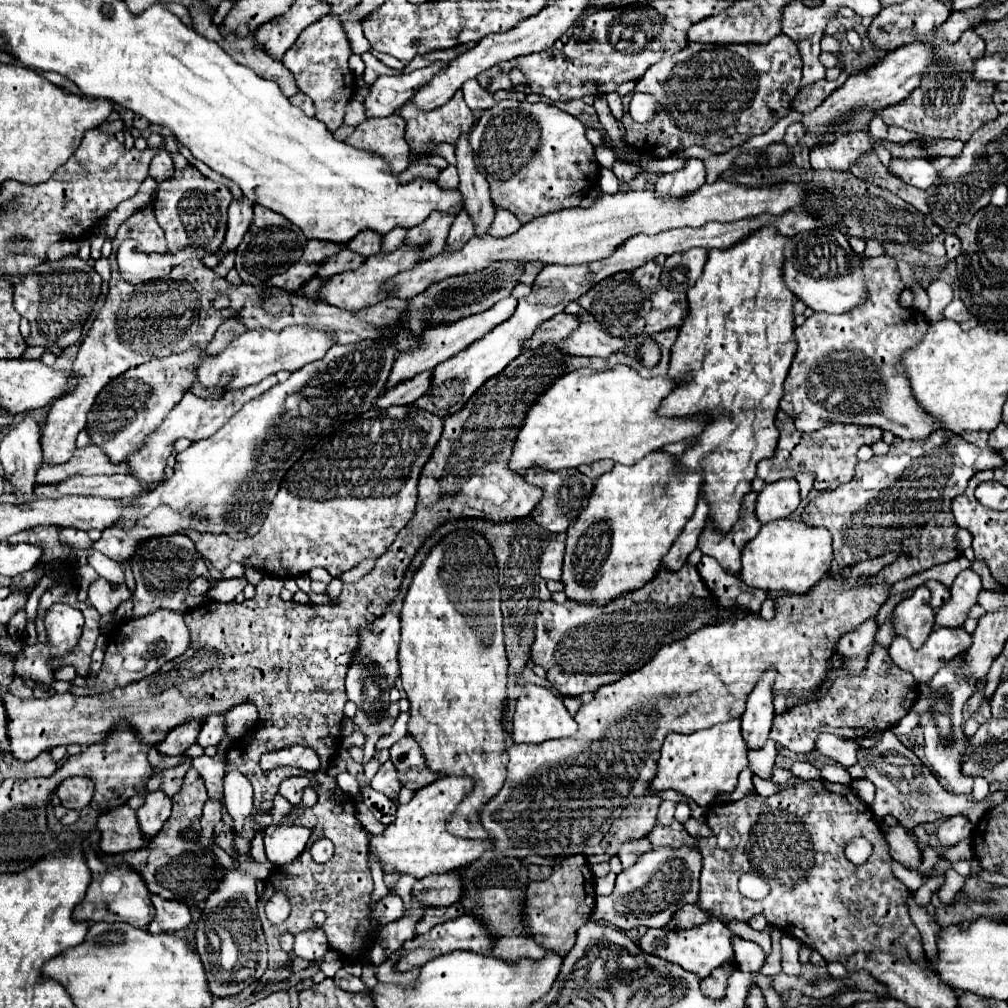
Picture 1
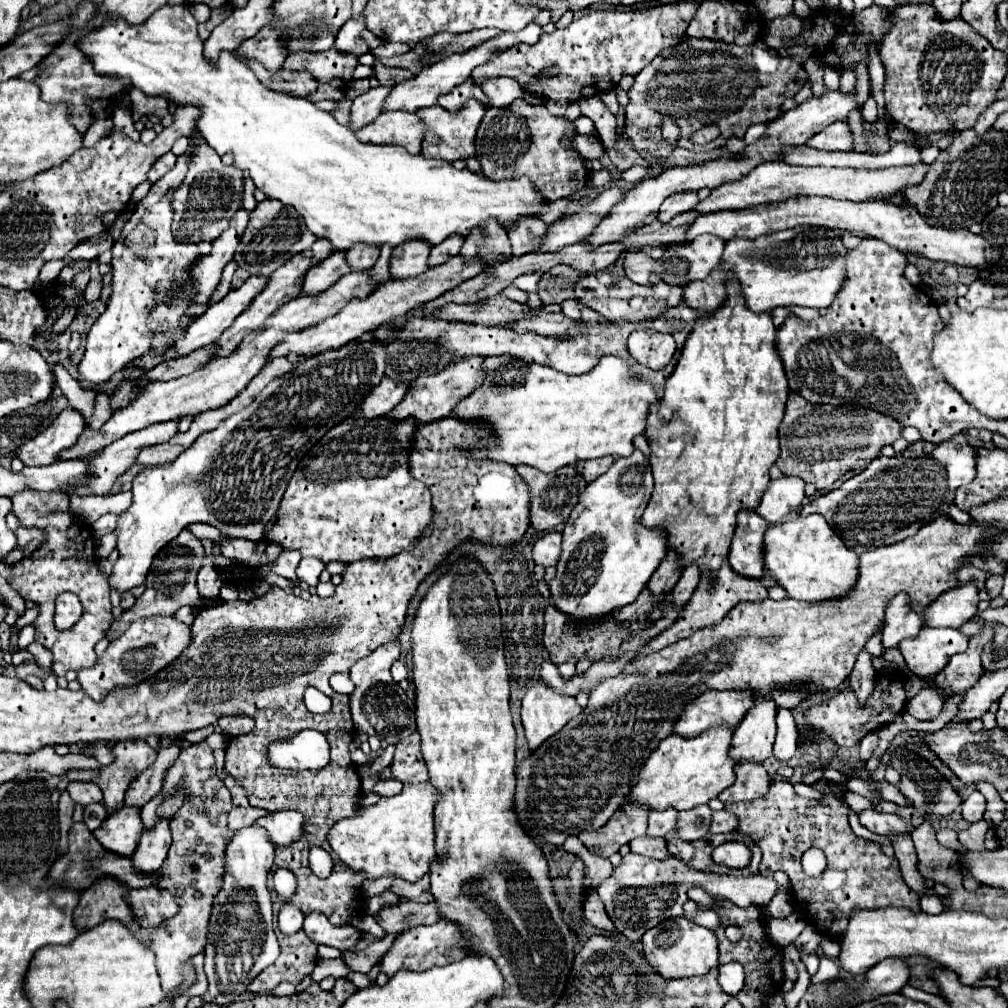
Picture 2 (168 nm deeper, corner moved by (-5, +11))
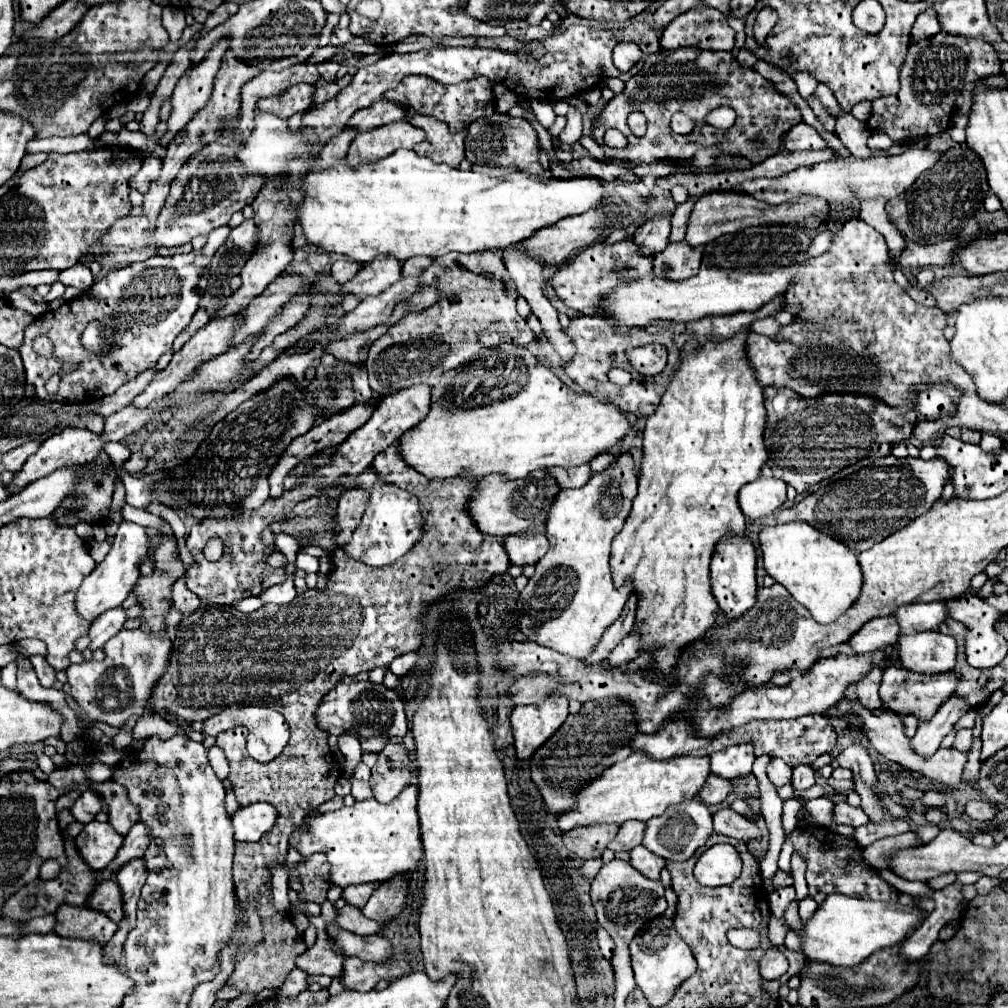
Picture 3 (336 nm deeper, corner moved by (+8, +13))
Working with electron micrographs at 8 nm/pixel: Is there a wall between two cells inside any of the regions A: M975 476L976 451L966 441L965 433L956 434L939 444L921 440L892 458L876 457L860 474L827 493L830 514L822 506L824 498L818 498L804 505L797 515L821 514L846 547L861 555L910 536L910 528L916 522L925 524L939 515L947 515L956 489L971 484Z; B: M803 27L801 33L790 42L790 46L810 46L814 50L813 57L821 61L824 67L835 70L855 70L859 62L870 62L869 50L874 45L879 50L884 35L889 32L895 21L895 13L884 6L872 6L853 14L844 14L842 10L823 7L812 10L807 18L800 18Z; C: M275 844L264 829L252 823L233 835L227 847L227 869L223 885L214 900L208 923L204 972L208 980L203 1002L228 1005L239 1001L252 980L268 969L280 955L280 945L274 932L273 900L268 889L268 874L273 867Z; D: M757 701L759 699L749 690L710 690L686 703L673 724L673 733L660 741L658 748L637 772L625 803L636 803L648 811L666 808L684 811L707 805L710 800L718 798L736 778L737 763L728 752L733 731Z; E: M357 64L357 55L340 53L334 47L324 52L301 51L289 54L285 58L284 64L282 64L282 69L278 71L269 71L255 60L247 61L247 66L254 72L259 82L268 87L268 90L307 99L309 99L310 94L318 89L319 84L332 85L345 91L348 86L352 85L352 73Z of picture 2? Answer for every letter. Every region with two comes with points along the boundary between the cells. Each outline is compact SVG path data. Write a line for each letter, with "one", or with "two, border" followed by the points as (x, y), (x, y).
A: one
B: one
C: one
D: two, border (732, 731), (724, 725), (713, 725), (695, 737), (687, 738), (673, 733)
E: two, border (282, 69), (306, 70), (319, 83)

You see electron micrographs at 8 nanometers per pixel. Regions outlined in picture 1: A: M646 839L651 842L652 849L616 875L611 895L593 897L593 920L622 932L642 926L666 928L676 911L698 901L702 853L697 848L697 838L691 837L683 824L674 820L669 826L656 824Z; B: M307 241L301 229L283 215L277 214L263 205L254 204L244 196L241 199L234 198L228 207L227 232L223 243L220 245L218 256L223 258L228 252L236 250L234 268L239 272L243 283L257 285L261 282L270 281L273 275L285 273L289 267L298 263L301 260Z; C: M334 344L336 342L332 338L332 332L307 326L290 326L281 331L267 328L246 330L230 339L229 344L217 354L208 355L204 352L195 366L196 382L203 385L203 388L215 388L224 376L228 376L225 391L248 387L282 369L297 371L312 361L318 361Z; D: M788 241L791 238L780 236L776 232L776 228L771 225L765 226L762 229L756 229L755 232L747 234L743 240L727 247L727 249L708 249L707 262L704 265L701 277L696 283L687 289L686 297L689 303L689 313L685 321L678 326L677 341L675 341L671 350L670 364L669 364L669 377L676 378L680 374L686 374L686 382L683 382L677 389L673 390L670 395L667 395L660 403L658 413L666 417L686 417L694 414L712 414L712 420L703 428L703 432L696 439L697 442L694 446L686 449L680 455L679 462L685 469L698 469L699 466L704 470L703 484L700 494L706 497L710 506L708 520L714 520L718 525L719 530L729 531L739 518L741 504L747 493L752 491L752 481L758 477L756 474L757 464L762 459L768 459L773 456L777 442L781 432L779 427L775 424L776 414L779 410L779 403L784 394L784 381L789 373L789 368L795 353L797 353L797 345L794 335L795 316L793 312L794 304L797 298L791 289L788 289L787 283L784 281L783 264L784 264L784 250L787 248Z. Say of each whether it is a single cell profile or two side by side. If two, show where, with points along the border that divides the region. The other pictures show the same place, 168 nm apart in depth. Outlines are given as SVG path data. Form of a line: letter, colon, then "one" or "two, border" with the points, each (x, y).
A: two, border (652, 848), (663, 846), (677, 847), (681, 845), (689, 845), (696, 848)
B: two, border (254, 204), (253, 217), (249, 228), (244, 233), (236, 249)
C: one
D: one

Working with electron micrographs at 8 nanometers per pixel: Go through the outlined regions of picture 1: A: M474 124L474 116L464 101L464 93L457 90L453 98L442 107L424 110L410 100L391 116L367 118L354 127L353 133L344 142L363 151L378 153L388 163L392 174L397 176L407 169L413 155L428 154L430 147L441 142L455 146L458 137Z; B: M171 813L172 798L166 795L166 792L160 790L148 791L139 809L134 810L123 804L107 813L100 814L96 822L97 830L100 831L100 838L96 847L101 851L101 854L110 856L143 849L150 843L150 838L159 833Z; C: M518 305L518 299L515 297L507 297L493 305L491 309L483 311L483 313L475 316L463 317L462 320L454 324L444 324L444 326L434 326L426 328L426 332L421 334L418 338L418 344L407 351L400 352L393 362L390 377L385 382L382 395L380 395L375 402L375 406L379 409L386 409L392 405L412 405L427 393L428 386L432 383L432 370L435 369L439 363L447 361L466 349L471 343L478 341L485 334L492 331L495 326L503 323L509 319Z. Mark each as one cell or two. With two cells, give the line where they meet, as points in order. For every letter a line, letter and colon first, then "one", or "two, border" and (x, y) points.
A: two, border (398, 112), (405, 124), (404, 139), (413, 154)
B: two, border (136, 810), (140, 830), (149, 838)
C: two, border (431, 371), (423, 370), (383, 392)

